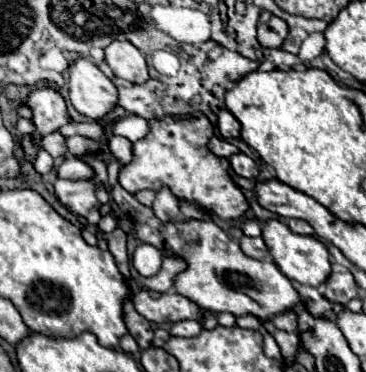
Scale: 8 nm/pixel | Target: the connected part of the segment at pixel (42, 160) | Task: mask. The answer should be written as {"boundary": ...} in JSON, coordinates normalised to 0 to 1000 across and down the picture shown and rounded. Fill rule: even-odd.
{"boundary":[[[107,403],[101,419],[96,419],[96,430],[90,430],[90,452],[96,452],[107,468],[139,462],[139,452],[145,452],[145,425],[139,425],[139,414],[123,409],[123,403]]]}

